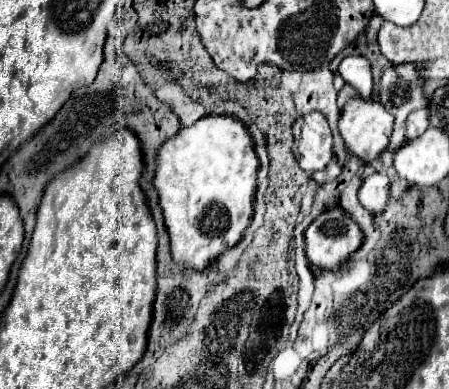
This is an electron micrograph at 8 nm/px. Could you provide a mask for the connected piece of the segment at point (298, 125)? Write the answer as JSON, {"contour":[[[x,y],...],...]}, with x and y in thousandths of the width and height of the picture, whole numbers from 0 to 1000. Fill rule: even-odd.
{"contour":[[[697,285],[666,301],[653,316],[653,352],[653,393],[666,414],[666,429],[688,450],[719,440],[742,404],[742,357],[724,296]]]}

